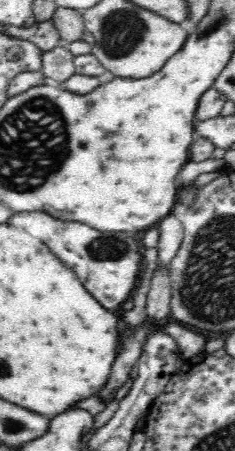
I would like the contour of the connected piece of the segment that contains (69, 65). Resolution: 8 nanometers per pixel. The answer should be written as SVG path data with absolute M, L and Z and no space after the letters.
M61 43L49 52L42 52L42 72L51 82L63 84L65 80L76 76L74 55L67 45Z

